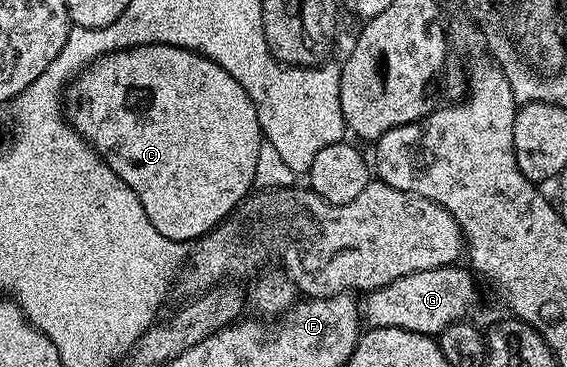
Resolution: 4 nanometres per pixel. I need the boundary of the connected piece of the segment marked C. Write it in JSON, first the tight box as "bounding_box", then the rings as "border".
{"bounding_box":[63,45,262,243],"border":[[[137,45],[133,49],[118,49],[116,53],[109,53],[106,57],[93,61],[69,82],[63,94],[63,112],[73,130],[101,154],[111,171],[115,171],[115,175],[119,175],[123,183],[127,183],[127,187],[135,191],[135,195],[139,195],[139,203],[143,203],[147,219],[155,223],[155,231],[167,235],[167,239],[172,241],[193,243],[204,237],[250,196],[254,188],[255,163],[259,156],[262,135],[257,112],[247,91],[243,91],[243,87],[239,87],[239,83],[235,83],[235,79],[231,79],[231,75],[227,75],[223,67],[219,67],[211,59],[192,53],[190,49],[181,48],[180,45]]]}

